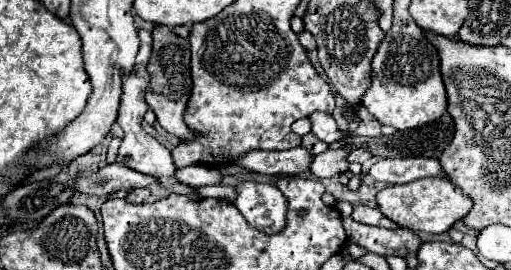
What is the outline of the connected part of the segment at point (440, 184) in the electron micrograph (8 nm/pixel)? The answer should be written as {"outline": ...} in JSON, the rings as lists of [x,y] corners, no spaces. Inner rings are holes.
{"outline":[[[446,177],[436,179],[418,179],[406,185],[390,185],[382,189],[378,195],[378,207],[380,211],[398,223],[404,229],[412,231],[426,231],[426,233],[444,233],[448,231],[456,221],[460,221],[472,207],[472,201],[454,187]]]}

